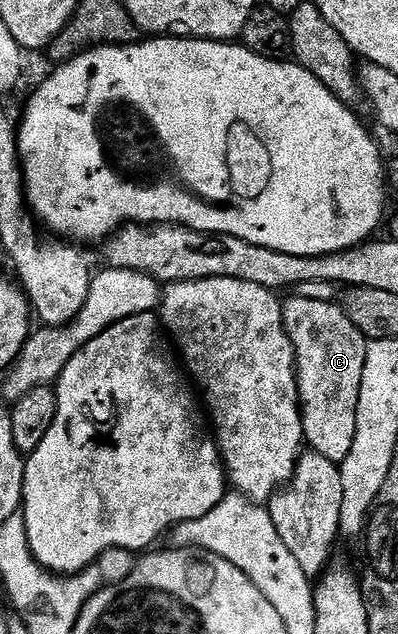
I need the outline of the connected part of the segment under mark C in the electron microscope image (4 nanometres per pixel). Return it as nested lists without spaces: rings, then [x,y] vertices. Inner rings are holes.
[[[295,295],[287,296],[282,306],[282,318],[284,319],[284,327],[288,331],[288,335],[292,339],[292,347],[296,355],[296,363],[298,364],[298,400],[302,407],[302,431],[304,441],[313,452],[324,455],[324,459],[340,463],[344,459],[348,459],[348,451],[352,451],[352,439],[356,435],[356,407],[360,403],[360,379],[364,379],[364,359],[366,358],[366,346],[368,339],[363,333],[354,326],[352,319],[348,319],[345,308],[341,304],[330,302],[316,302],[313,299],[304,299]]]

